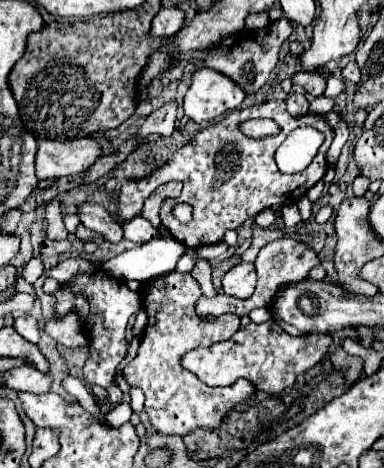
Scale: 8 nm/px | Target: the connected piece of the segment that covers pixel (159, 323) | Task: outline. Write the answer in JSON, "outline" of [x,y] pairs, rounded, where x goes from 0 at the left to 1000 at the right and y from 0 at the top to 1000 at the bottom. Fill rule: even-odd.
{"outline":[[[448,579],[422,596],[401,596],[401,605],[380,605],[375,665],[385,673],[385,690],[370,712],[359,759],[318,793],[333,823],[370,831],[380,848],[375,878],[385,882],[396,912],[432,929],[484,929],[505,921],[505,912],[568,912],[578,891],[604,878],[609,865],[646,857],[667,835],[646,814],[615,814],[599,827],[536,827],[469,780],[474,759],[495,746],[589,729],[625,699],[625,677],[599,669],[563,677],[557,690],[526,690],[526,682],[505,669],[516,635],[521,613],[495,583]]]}

